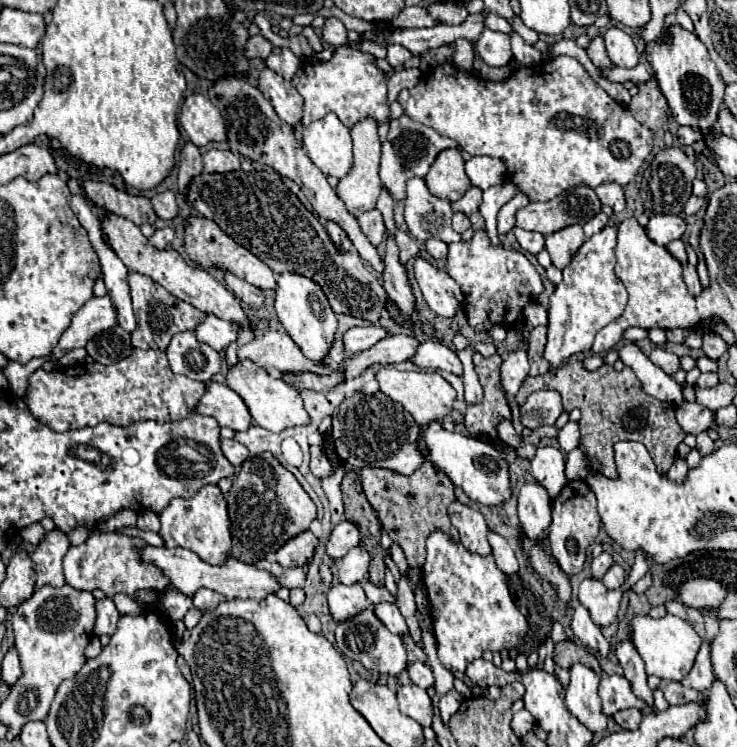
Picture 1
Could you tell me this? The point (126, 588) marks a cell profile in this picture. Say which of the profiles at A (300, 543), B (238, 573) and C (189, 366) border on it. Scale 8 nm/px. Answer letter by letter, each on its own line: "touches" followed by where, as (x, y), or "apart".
A: apart
B: touches (154, 564)
C: apart

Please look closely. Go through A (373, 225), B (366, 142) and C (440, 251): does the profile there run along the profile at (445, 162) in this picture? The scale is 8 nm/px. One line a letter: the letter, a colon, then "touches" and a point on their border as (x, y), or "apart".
A: apart
B: apart
C: apart

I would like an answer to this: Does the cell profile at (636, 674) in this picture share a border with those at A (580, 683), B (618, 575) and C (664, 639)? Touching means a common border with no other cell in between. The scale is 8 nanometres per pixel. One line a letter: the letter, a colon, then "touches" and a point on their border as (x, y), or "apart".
A: apart
B: apart
C: touches (640, 655)

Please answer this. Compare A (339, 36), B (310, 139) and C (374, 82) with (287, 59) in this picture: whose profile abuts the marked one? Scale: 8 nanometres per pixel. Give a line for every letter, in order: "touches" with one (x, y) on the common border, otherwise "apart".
A: apart
B: apart
C: touches (296, 71)

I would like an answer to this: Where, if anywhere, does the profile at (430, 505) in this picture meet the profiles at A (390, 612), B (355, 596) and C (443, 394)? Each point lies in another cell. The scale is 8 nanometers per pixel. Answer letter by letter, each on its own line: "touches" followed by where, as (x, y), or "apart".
A: apart
B: apart
C: apart

